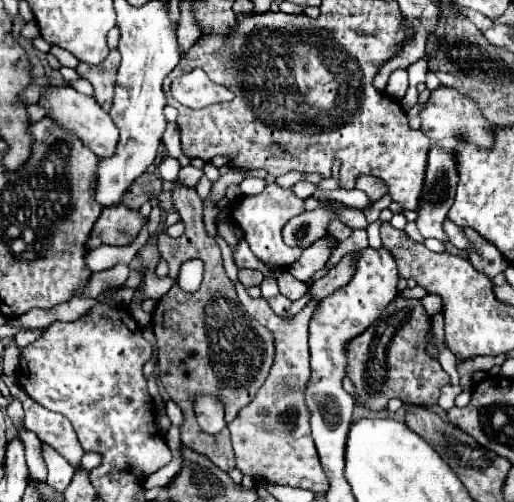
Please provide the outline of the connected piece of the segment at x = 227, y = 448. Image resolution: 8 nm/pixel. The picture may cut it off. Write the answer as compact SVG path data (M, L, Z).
M176 182L174 206L182 216L186 234L180 238L169 237L165 232L159 234L157 244L160 254L168 262L170 278L174 282L178 280L180 266L192 258L204 262L204 280L200 290L192 294L174 284L170 292L157 302L152 316L152 330L160 348L160 380L170 398L182 408L186 416L186 422L180 428L184 446L200 452L202 456L208 456L208 460L212 460L220 470L228 472L234 468L230 432L224 428L218 434L204 434L196 424L192 396L200 392L220 396L226 406L226 422L232 422L240 408L248 406L264 384L274 360L274 340L268 328L258 326L252 316L238 310L240 302L232 280L224 272L220 248L216 240L206 234L202 220L202 200L198 198L196 190Z

